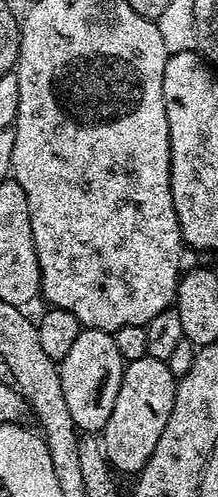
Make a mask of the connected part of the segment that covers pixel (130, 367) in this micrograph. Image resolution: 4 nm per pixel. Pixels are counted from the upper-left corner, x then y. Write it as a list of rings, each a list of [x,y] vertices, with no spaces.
[[[145,356],[129,361],[123,367],[116,406],[112,406],[112,414],[100,433],[100,443],[106,449],[106,459],[115,473],[137,474],[144,470],[148,458],[152,458],[156,450],[156,442],[160,442],[164,426],[168,426],[175,387],[176,379],[167,361]]]

